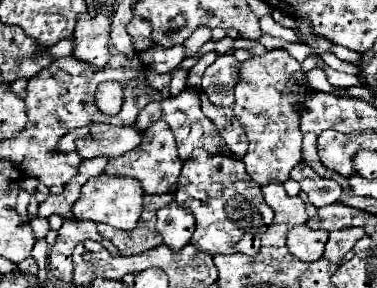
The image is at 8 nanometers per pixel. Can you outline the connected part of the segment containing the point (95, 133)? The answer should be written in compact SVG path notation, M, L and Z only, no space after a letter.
M93 124L91 134L85 140L79 140L77 154L85 160L95 158L95 156L115 158L139 146L141 138L143 134L137 132L135 126L119 128L111 124Z

